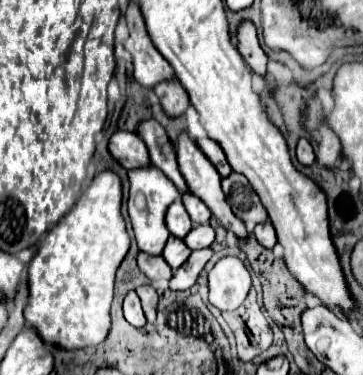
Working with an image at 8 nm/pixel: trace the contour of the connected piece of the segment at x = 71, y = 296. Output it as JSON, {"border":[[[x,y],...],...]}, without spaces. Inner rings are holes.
{"border":[[[102,171],[92,179],[72,211],[68,211],[58,225],[40,241],[38,253],[28,267],[30,299],[26,305],[26,321],[36,327],[46,343],[62,345],[64,349],[86,349],[100,345],[110,331],[110,303],[114,293],[114,275],[124,253],[128,253],[130,237],[120,213],[122,185],[112,171]]]}

